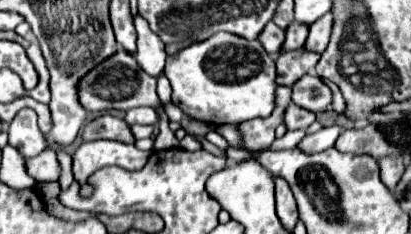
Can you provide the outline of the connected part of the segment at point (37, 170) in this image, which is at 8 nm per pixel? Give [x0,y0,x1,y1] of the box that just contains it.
[27,148,61,182]

